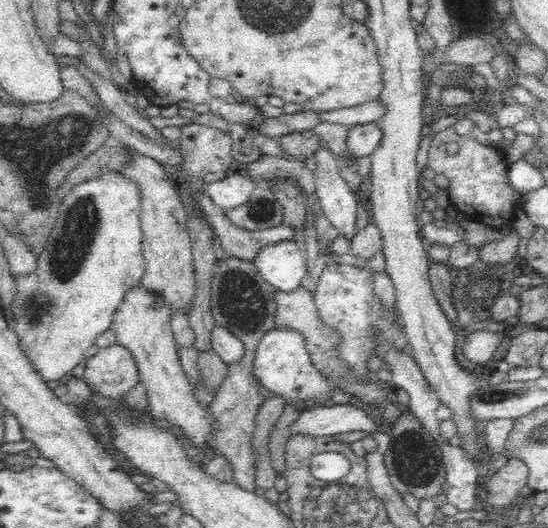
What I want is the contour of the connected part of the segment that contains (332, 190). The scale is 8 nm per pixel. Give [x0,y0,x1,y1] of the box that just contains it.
[312,144,358,241]

